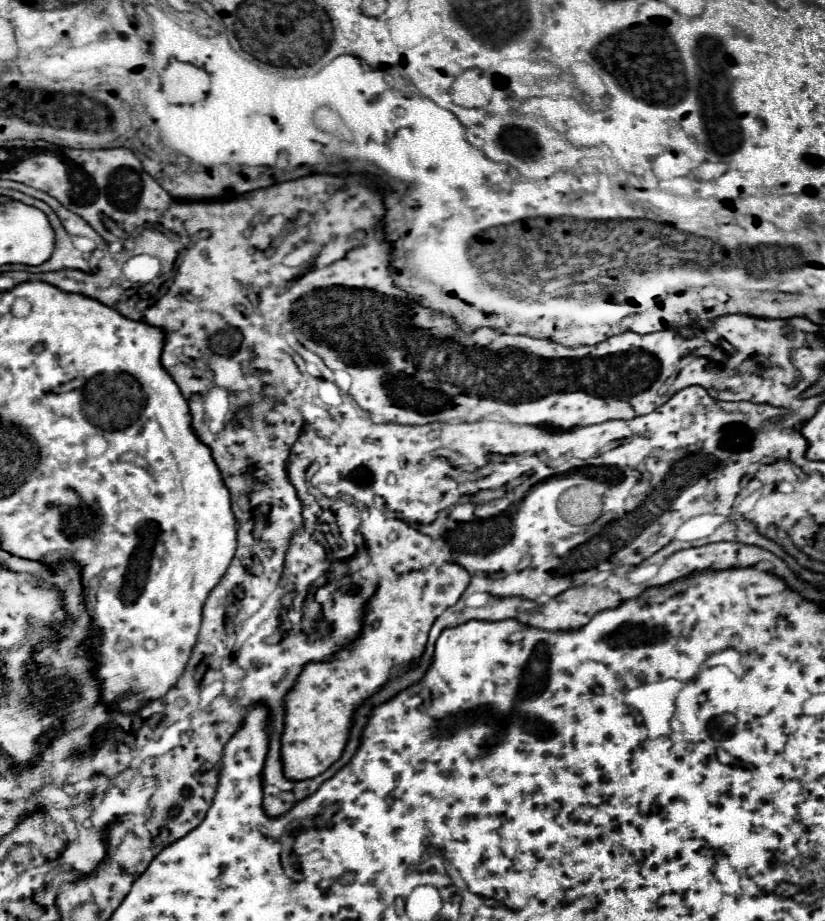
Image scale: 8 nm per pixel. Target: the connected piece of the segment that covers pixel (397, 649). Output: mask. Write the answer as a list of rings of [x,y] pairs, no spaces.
[[[432,563],[424,569],[404,573],[396,579],[382,579],[378,583],[374,595],[366,601],[360,635],[344,647],[348,657],[336,655],[330,661],[308,663],[284,697],[286,713],[284,713],[284,731],[280,737],[280,745],[282,745],[280,761],[282,761],[284,777],[288,781],[314,779],[320,773],[324,773],[342,755],[342,749],[348,741],[348,729],[354,707],[362,703],[366,697],[374,695],[390,679],[390,673],[396,667],[418,663],[434,619],[460,599],[468,583],[470,583],[470,573],[458,563]]]

